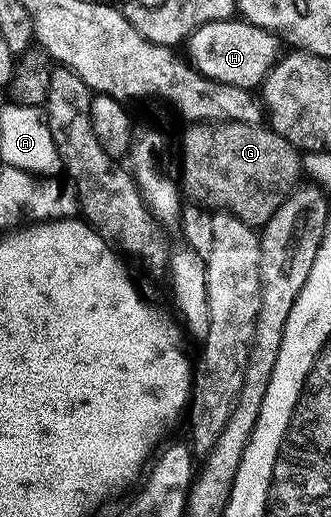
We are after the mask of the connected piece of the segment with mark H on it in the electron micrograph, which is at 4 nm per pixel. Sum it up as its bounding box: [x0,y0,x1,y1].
[186,18,282,90]

